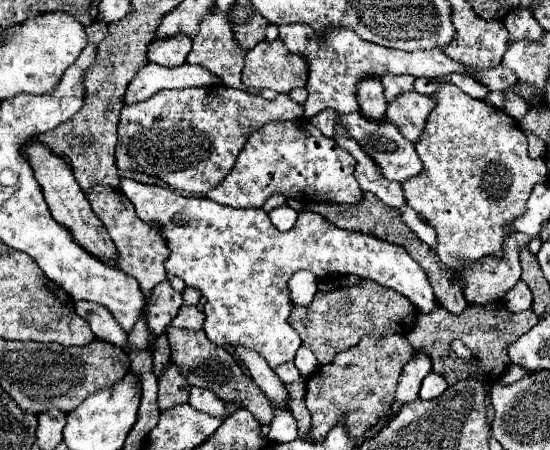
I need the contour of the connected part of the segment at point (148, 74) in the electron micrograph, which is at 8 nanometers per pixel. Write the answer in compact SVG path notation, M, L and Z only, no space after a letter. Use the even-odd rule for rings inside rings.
M148 62L130 80L122 106L142 102L166 88L198 88L198 86L212 86L212 84L220 84L220 80L212 72L206 72L204 68L198 68L192 64L166 68L166 66Z

